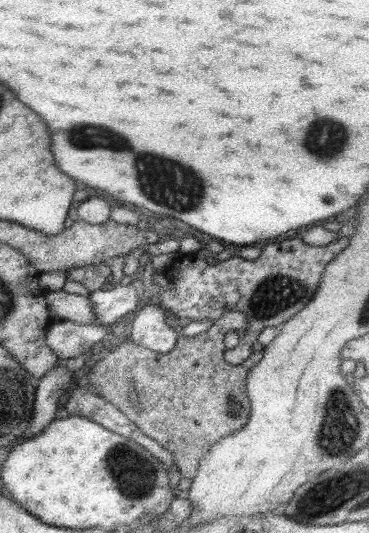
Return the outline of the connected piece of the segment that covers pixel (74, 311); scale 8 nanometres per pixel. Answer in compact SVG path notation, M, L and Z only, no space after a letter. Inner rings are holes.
M62 290L47 292L44 296L47 308L56 314L57 320L66 319L78 324L93 324L93 304L87 296L66 294Z

